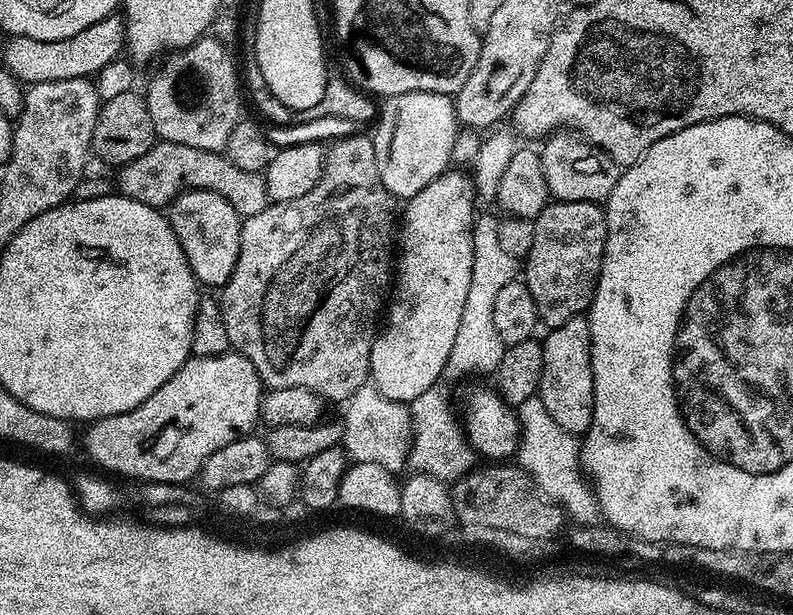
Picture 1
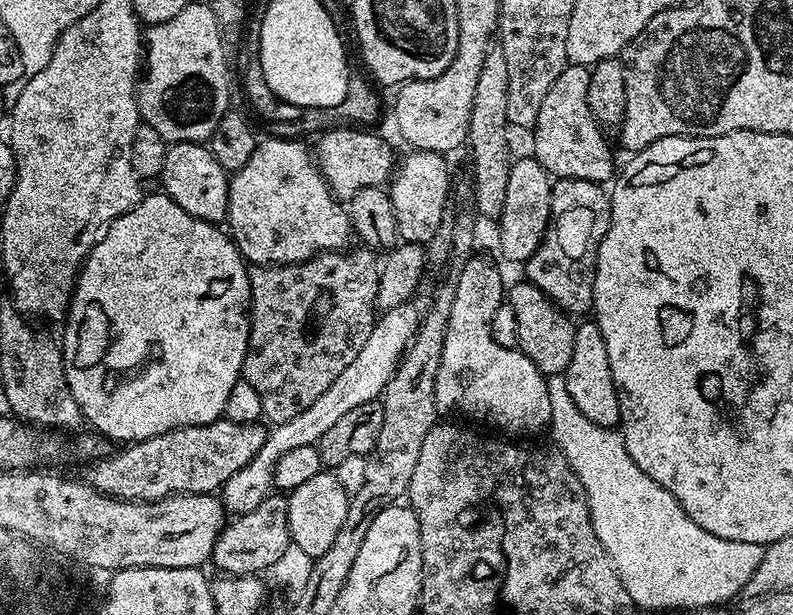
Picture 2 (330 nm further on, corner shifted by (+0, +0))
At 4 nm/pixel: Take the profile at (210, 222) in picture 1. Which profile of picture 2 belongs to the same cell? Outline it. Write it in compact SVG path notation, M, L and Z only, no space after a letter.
M190 142L169 147L166 166L162 166L158 177L159 183L164 183L164 195L178 202L178 206L182 206L186 214L215 225L219 225L228 215L229 179L229 173L222 166L218 166L218 158L214 158L211 147Z

